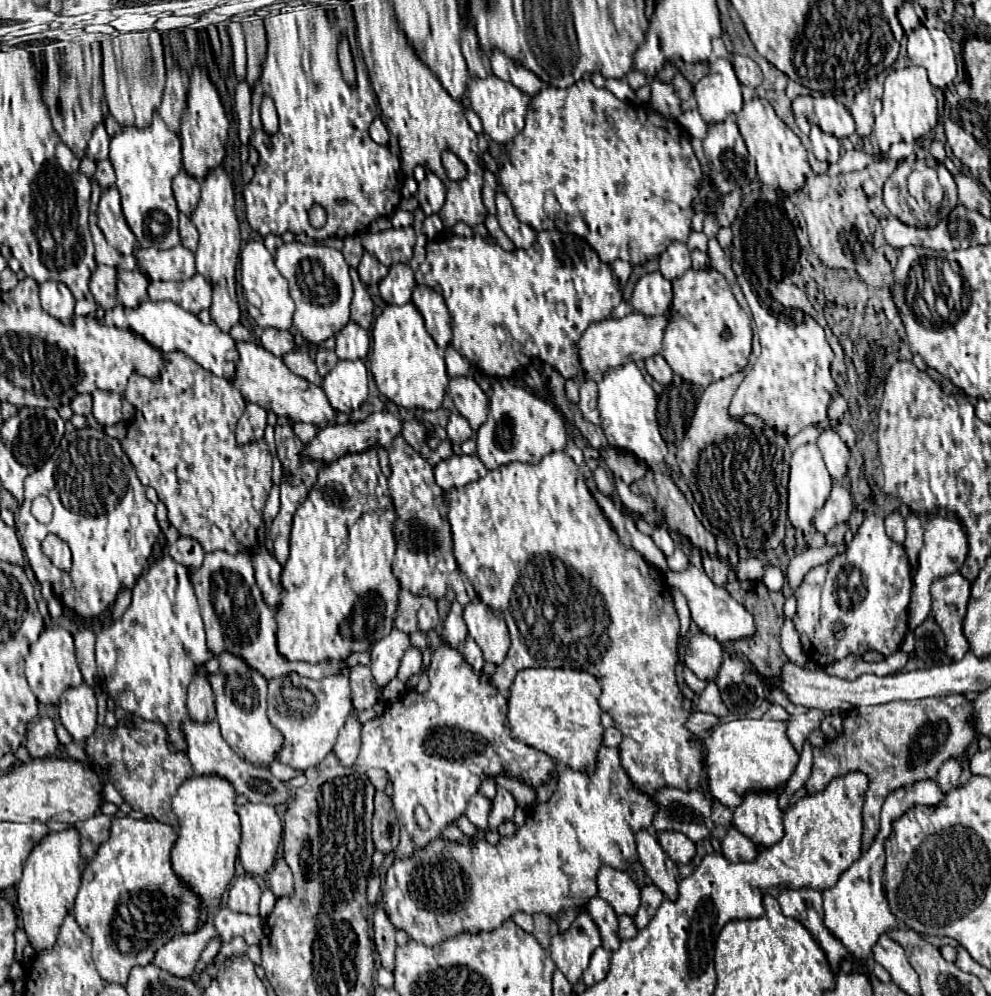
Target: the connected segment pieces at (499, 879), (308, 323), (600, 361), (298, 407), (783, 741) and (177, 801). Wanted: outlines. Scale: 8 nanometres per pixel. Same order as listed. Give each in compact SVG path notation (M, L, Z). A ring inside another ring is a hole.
M603 745L593 775L573 771L571 767L559 769L553 797L547 803L539 803L513 837L501 839L497 845L489 845L485 839L456 843L440 837L407 859L395 859L386 872L381 903L395 929L405 931L411 939L425 945L439 945L465 931L493 931L519 911L553 917L561 909L579 907L581 899L597 895L595 875L601 865L627 869L635 863L639 859L635 835L641 829L649 829L651 823L653 799L629 779L621 767L619 751ZM441 857L449 859L453 867L459 867L469 885L469 899L455 913L427 911L409 893L415 867Z
M297 241L283 243L275 253L275 267L289 283L291 299L297 307L293 315L293 325L305 341L321 345L345 323L349 323L353 287L349 277L349 265L345 263L341 251L325 245L303 245Z
M631 313L623 319L605 319L591 323L585 329L585 335L581 335L579 339L579 369L575 381L583 383L585 379L593 379L599 383L605 371L613 371L613 367L623 367L629 361L639 361L661 353L665 327L667 315L645 317L639 313Z
M241 341L237 343L237 349L239 349L239 363L235 372L237 379L232 383L241 391L245 401L257 403L265 411L273 411L277 417L289 417L291 421L303 421L317 427L323 427L335 419L335 411L329 405L323 389L301 379L299 375L293 375L285 367L283 359L275 357L273 353L255 343Z
M773 719L722 720L703 741L709 769L709 791L723 805L735 809L751 791L779 791L793 775L799 753L787 737L785 721Z
M191 777L173 797L173 813L179 819L179 837L171 851L173 871L181 883L199 895L201 911L213 913L235 875L237 849L241 841L233 785L221 777Z

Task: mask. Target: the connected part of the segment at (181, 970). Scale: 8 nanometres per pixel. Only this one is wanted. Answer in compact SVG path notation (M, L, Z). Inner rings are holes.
M207 919L197 932L175 935L159 947L153 963L177 977L189 977L195 971L200 953L213 937L217 937L217 931L213 920Z

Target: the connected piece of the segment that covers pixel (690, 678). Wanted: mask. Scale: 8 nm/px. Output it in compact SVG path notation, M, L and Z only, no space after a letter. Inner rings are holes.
M683 667L683 677L685 677L685 683L687 683L687 687L689 687L691 691L695 691L697 695L699 695L699 693L705 689L705 685L707 685L705 681L697 679L697 677L695 677L695 675L693 675L693 673L687 669L687 667Z

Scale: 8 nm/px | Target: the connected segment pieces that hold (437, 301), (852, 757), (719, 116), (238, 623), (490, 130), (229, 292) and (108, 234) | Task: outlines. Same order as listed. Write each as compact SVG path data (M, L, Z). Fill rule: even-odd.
M417 285L413 291L413 303L421 311L425 319L425 327L433 337L433 341L441 349L445 349L451 343L451 325L449 325L449 311L445 307L443 297L431 287Z
M965 695L859 707L857 713L847 713L843 719L843 733L835 741L827 741L823 749L813 749L813 773L807 779L805 789L807 793L817 793L823 791L837 775L863 771L869 777L863 807L863 849L867 849L879 829L881 805L889 793L921 779L935 779L939 767L947 759L963 755L963 751L975 739L971 715L973 705Z
M717 59L709 65L709 73L693 87L697 109L707 125L721 123L727 115L741 111L741 83L737 83L731 61Z
M227 551L207 553L203 565L193 573L191 581L195 585L197 599L201 605L201 615L207 631L207 645L215 655L219 655L221 651L235 653L243 657L249 663L249 667L257 669L265 679L281 677L293 671L309 679L323 679L327 675L341 673L343 661L325 661L311 665L305 661L289 661L277 651L275 613L265 605L261 591L255 585L249 553L237 555L231 555Z
M489 75L487 79L469 81L469 101L471 101L471 109L481 117L485 133L497 143L507 143L523 129L521 123L525 119L531 95L525 95L513 83L507 83L495 75Z
M223 167L213 169L201 185L201 201L191 215L193 225L199 231L199 249L195 253L197 273L201 273L213 287L213 303L209 307L213 323L219 325L221 331L229 333L231 327L239 323L239 305L236 295L236 270L239 263L239 223L235 217L235 201L233 201L233 187L231 179Z
M109 187L101 193L97 217L99 217L99 227L107 243L115 247L119 253L131 255L135 251L137 239L123 217L121 203L119 203L119 191L115 187Z

